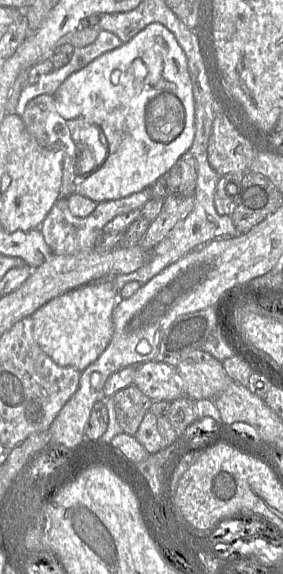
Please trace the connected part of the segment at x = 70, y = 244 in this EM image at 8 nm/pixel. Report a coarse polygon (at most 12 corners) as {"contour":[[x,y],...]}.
{"contour":[[152,186],[103,201],[87,217],[59,198],[39,227],[57,255],[94,249],[114,217],[141,209]]}

